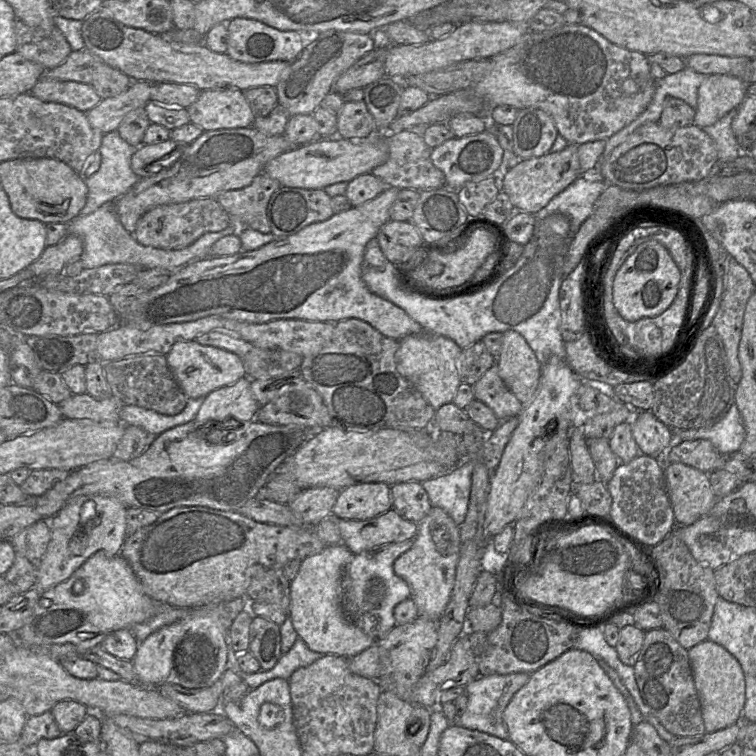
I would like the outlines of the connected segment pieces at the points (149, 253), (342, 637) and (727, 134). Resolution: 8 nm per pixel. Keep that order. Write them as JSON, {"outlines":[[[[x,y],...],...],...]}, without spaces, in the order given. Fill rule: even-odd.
{"outlines":[[[[115,201],[107,202],[95,212],[86,216],[77,216],[68,223],[68,234],[78,236],[83,242],[83,253],[80,258],[83,269],[97,268],[107,264],[126,263],[137,265],[142,269],[162,268],[175,272],[193,261],[210,257],[212,245],[225,236],[238,234],[241,241],[241,251],[258,249],[276,239],[272,233],[262,234],[247,227],[239,229],[237,223],[231,223],[222,231],[202,235],[194,243],[182,249],[165,250],[144,246],[138,243],[133,234],[123,227],[116,215],[114,204]]],[[[327,546],[305,558],[290,583],[288,618],[306,645],[314,652],[352,658],[375,643],[375,639],[353,624],[342,606],[342,581],[346,566],[355,555],[344,546]]],[[[738,107],[731,110],[715,124],[702,128],[714,141],[718,154],[718,166],[731,163],[745,152],[739,145],[731,126],[737,111]]]]}

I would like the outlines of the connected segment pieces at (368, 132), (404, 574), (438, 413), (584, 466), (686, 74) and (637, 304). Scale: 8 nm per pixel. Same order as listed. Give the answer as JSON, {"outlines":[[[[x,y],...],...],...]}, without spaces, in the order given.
{"outlines":[[[[364,101],[345,102],[337,113],[337,136],[363,140],[375,134],[375,122]]],[[[433,506],[417,524],[413,544],[396,559],[394,572],[409,585],[418,616],[438,621],[447,607],[455,582],[461,547],[459,526],[442,508]]],[[[446,403],[435,410],[432,426],[456,435],[482,433],[482,428],[454,403]]],[[[581,426],[569,429],[569,453],[574,482],[592,483],[599,479]]],[[[685,67],[679,72],[666,74],[664,78],[657,79],[655,93],[648,107],[631,123],[606,140],[602,159],[607,158],[627,136],[641,125],[648,122],[658,122],[666,97],[681,99],[695,109],[697,106],[698,88],[707,76]]],[[[657,241],[640,244],[617,271],[613,282],[613,303],[623,319],[636,322],[662,314],[674,301],[681,272],[668,250]]]]}

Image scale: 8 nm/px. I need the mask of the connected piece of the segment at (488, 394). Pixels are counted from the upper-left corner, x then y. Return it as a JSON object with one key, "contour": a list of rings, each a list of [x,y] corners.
{"contour":[[[496,363],[472,387],[475,399],[490,407],[499,420],[518,416],[523,409],[523,405],[499,376]]]}

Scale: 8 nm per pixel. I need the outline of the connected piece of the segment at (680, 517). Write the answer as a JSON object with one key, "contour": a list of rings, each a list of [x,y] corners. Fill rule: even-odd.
{"contour":[[[665,463],[664,475],[677,525],[693,524],[716,504],[709,473],[683,463]]]}

